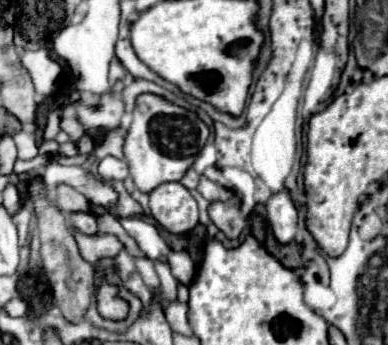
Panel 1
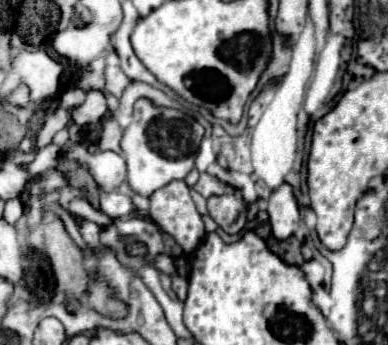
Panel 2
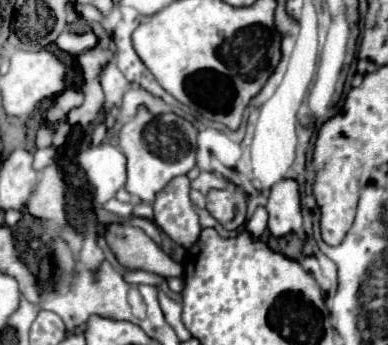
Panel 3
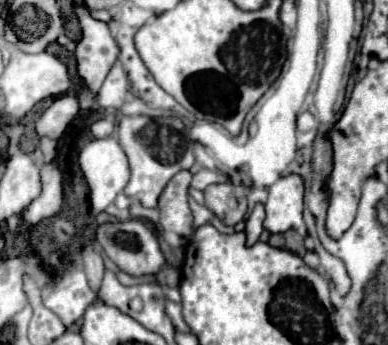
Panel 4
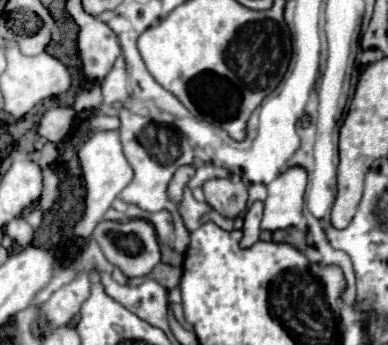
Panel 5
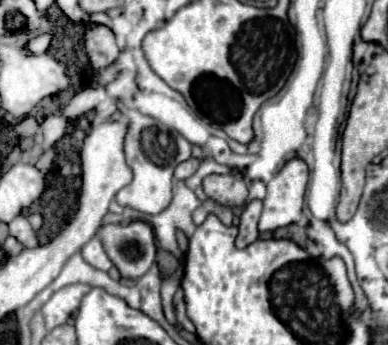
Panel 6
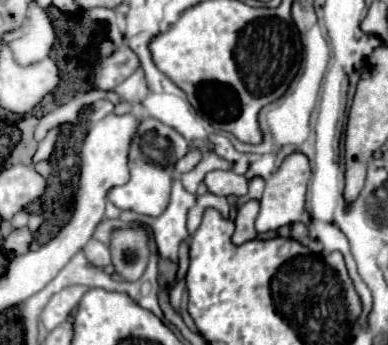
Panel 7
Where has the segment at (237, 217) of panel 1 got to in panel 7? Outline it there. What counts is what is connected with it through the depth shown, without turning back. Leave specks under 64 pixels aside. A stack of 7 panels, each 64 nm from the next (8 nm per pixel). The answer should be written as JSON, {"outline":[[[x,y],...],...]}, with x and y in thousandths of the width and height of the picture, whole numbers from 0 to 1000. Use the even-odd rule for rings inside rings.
{"outline":[[[546,493],[526,516],[536,551],[562,568],[629,568],[639,557],[634,510],[608,504],[603,493]]]}

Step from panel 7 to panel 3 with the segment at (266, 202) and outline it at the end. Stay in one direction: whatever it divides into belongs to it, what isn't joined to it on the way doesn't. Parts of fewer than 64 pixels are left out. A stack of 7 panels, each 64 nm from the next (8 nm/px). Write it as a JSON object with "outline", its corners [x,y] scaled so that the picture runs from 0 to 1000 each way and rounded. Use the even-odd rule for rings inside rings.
{"outline":[[[722,522],[696,545],[691,568],[691,667],[701,684],[732,684],[778,655],[773,551],[763,522]]]}

